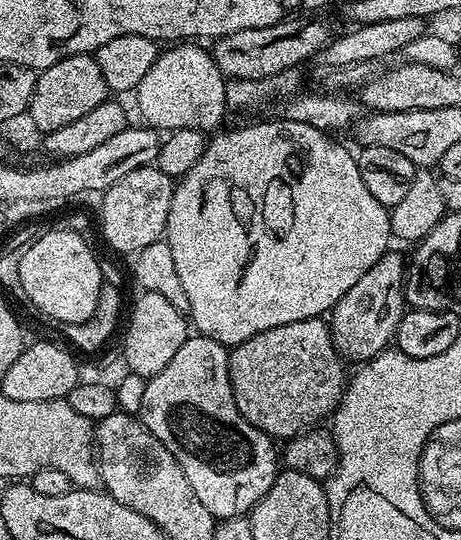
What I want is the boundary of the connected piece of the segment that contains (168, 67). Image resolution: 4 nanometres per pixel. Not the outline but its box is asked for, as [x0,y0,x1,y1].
[133,44,227,128]

